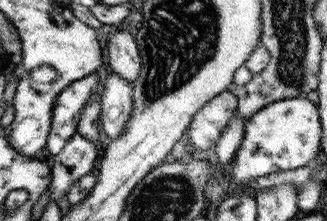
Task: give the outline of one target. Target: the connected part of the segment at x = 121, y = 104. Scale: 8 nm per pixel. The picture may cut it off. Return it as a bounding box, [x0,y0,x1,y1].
[103,71,133,141]

